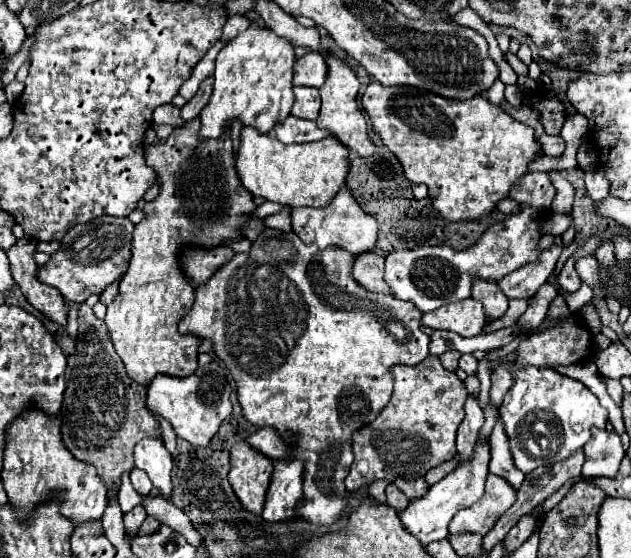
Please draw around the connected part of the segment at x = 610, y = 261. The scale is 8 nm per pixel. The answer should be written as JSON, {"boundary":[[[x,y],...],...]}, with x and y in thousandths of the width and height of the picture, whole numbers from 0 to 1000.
{"boundary":[[[956,434],[956,437],[946,444],[946,466],[949,466],[962,484],[971,480],[975,459],[971,459],[971,437],[968,437],[968,434]]]}

